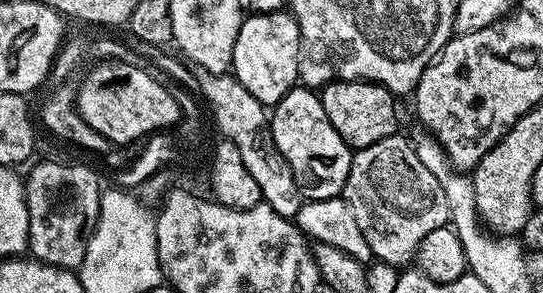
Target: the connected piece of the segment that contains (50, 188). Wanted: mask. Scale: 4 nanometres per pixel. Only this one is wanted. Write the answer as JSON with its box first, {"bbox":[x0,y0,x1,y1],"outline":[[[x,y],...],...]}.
{"bbox":[24,160,104,270],"outline":[[[46,160],[43,164],[36,165],[30,173],[25,173],[24,183],[30,227],[29,255],[41,264],[77,270],[86,253],[86,237],[93,232],[94,223],[98,221],[100,198],[104,188],[103,185],[98,185],[97,174],[82,164],[57,164],[54,160]]]}

